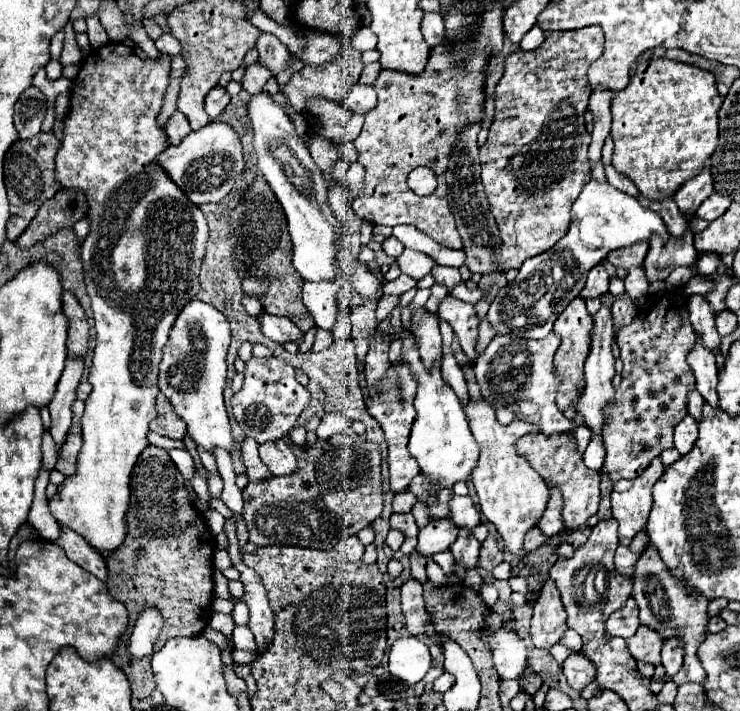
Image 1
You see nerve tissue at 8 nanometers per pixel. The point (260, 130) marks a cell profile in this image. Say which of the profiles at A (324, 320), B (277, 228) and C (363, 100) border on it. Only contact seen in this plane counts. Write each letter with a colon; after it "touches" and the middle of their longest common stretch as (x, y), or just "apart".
A: touches (319, 280)
B: touches (286, 224)
C: apart

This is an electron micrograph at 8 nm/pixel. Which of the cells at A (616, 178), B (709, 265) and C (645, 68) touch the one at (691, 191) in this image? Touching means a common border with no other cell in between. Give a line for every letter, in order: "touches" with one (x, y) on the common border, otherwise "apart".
A: apart
B: apart
C: touches (689, 178)

